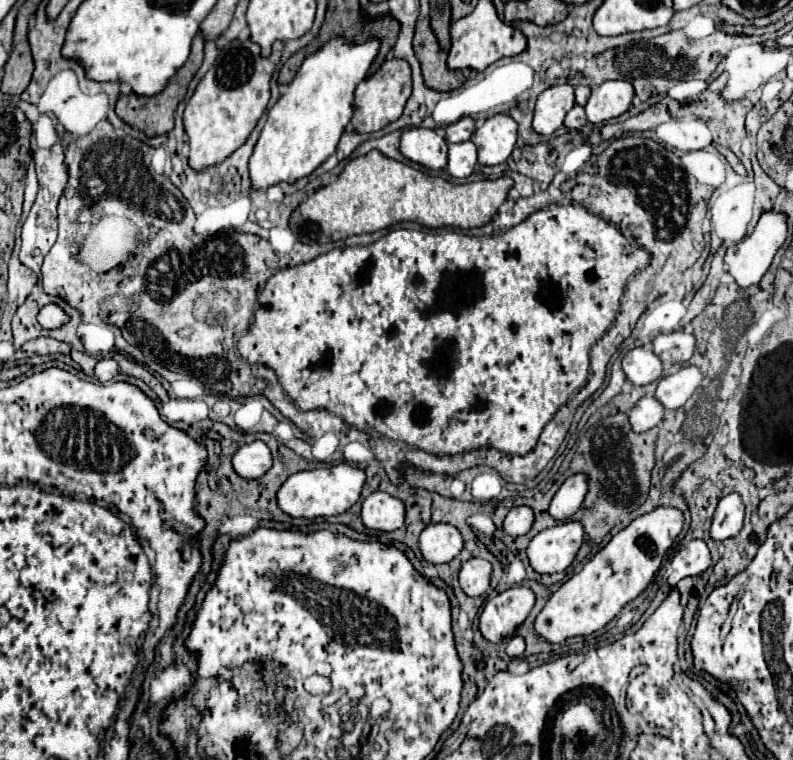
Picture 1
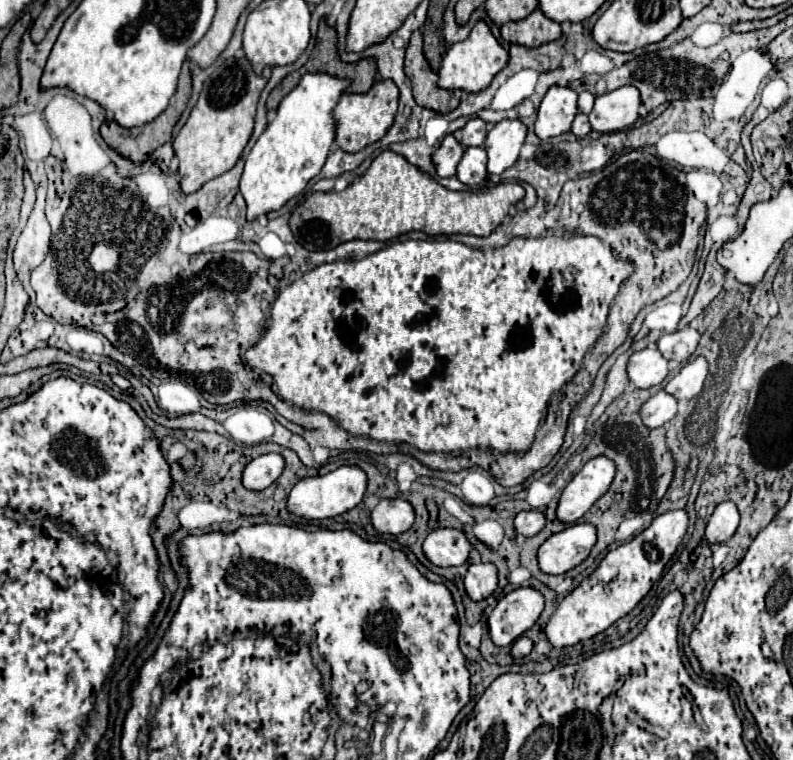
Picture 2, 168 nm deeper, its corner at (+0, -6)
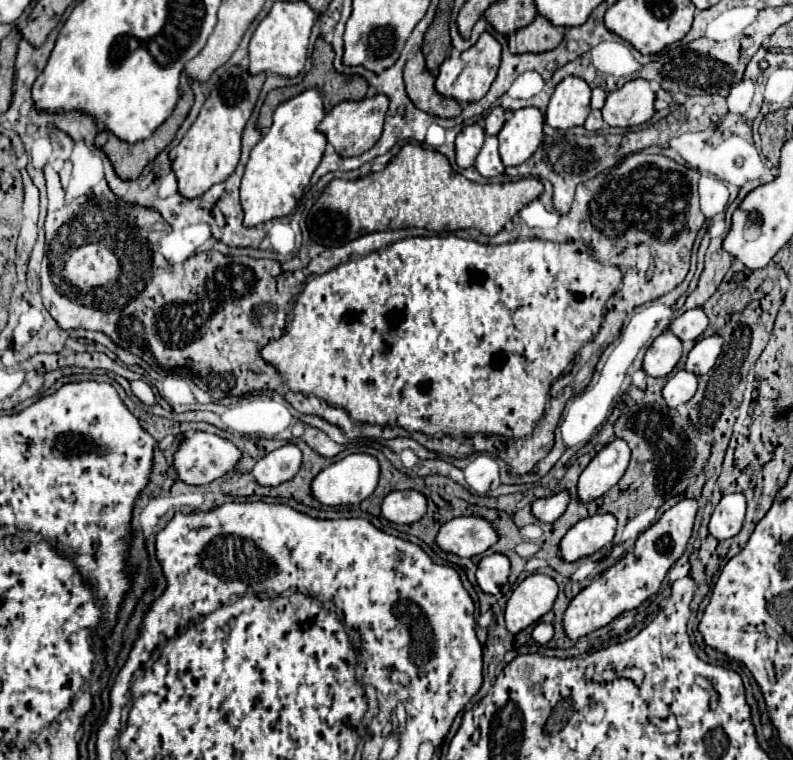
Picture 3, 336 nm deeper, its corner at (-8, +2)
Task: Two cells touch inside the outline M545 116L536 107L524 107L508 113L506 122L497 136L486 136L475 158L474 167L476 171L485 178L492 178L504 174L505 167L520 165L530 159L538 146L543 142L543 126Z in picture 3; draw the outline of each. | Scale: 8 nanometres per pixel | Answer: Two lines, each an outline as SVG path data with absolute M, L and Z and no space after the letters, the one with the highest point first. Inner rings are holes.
M524 107L508 113L497 133L499 155L504 167L520 165L530 159L543 142L545 116L536 107Z
M486 136L475 158L476 171L485 178L492 178L504 174L505 167L499 155L499 141L497 136Z

